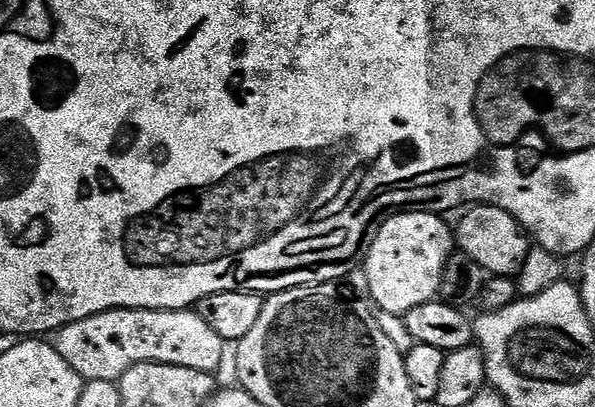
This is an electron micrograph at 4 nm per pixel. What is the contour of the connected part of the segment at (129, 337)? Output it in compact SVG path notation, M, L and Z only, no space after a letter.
M121 309L119 311L103 311L94 317L86 317L82 321L74 321L61 327L51 336L50 342L63 359L70 364L70 369L85 379L94 381L110 381L116 383L131 367L139 363L161 363L162 365L178 365L186 369L219 372L224 363L224 347L226 340L218 337L206 321L194 309L187 311L134 311Z

